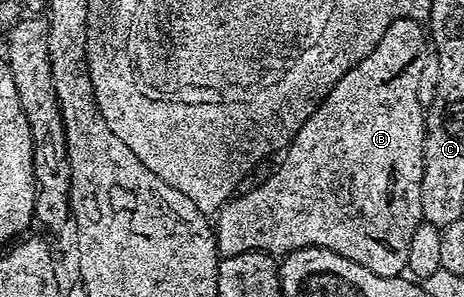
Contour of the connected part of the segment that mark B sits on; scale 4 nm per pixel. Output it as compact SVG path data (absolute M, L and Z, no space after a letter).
M402 18L394 21L383 34L382 40L374 46L358 66L346 70L342 78L326 94L326 98L306 118L302 130L292 139L291 144L284 149L279 157L280 165L261 182L257 188L252 188L248 193L237 194L228 203L220 207L214 216L214 233L216 235L216 251L221 257L242 254L243 252L267 252L269 254L287 254L299 248L321 248L330 250L334 254L342 254L342 258L350 258L350 262L358 262L358 266L366 266L379 276L399 276L408 267L408 255L410 254L410 238L414 230L422 222L422 202L420 201L420 187L424 177L424 121L426 109L418 102L418 78L422 78L422 62L430 54L430 40L426 35L426 28L421 21Z

